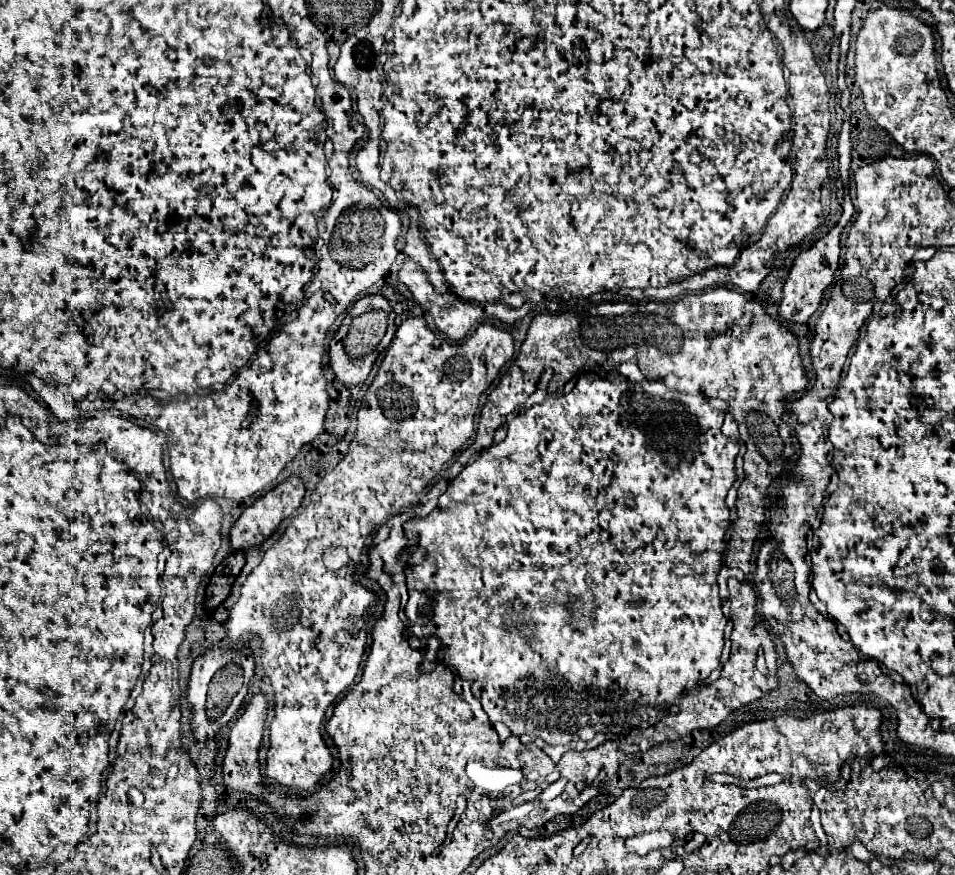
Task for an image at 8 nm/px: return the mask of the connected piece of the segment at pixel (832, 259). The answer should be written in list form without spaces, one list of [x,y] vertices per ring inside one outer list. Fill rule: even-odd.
[[[848,181],[848,197],[844,201],[844,211],[842,212],[842,217],[840,217],[842,221],[838,221],[836,227],[826,237],[822,237],[810,249],[802,251],[798,255],[798,259],[794,261],[794,267],[792,267],[792,271],[788,275],[786,285],[784,285],[784,299],[780,303],[780,317],[786,323],[806,323],[814,315],[814,311],[818,309],[820,301],[824,299],[824,291],[828,289],[828,285],[834,279],[834,273],[836,273],[836,269],[840,265],[840,233],[842,233],[842,230],[849,223],[855,212],[849,196],[849,184],[850,181]]]

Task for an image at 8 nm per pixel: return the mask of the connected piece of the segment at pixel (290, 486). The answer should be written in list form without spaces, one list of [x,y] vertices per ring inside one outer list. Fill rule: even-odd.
[[[290,477],[284,483],[276,485],[272,491],[268,491],[264,497],[260,497],[256,503],[252,503],[248,509],[244,509],[244,513],[240,515],[240,519],[236,521],[236,525],[230,531],[232,549],[252,547],[252,545],[260,545],[262,541],[266,541],[266,537],[274,533],[274,529],[280,525],[280,521],[290,517],[300,507],[300,503],[304,499],[304,493],[306,493],[306,487],[304,487],[302,479],[300,477]]]

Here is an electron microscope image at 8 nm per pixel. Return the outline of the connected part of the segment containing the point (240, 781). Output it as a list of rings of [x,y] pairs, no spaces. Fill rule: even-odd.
[[[258,693],[250,699],[246,705],[244,713],[238,717],[230,731],[230,745],[226,751],[224,759],[224,783],[230,789],[244,791],[250,795],[260,797],[262,795],[262,775],[260,775],[260,763],[258,763],[258,749],[262,743],[262,733],[264,733],[264,723],[266,723],[266,709],[268,709],[268,699],[264,693]]]

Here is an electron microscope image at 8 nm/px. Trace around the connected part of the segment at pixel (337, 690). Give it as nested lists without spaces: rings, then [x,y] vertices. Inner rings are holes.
[[[424,317],[406,319],[398,327],[392,345],[386,351],[386,357],[378,369],[378,375],[374,377],[372,385],[364,395],[364,405],[358,411],[356,437],[350,443],[348,455],[322,477],[322,481],[310,495],[310,505],[290,519],[284,535],[266,551],[260,565],[248,575],[246,583],[242,585],[242,595],[230,611],[228,639],[232,645],[236,645],[248,641],[248,635],[258,635],[262,641],[262,665],[272,681],[276,695],[276,715],[270,723],[266,775],[276,779],[278,783],[294,791],[312,789],[332,769],[332,755],[322,739],[322,721],[326,709],[334,703],[334,699],[354,683],[366,645],[366,639],[362,639],[364,633],[352,631],[354,623],[364,615],[364,611],[374,603],[374,599],[360,599],[358,595],[354,595],[354,599],[350,601],[346,599],[346,595],[342,597],[340,593],[338,599],[336,595],[328,597],[332,589],[336,593],[336,589],[344,587],[344,583],[334,585],[320,579],[320,575],[326,573],[320,563],[324,549],[332,545],[342,545],[348,549],[350,559],[358,559],[366,537],[384,519],[388,519],[400,507],[410,505],[418,499],[420,493],[426,491],[434,477],[452,461],[454,453],[470,439],[474,431],[474,415],[480,395],[490,387],[490,383],[512,359],[512,355],[512,335],[504,329],[494,327],[490,321],[482,323],[468,339],[456,343],[436,335],[426,325]]]

